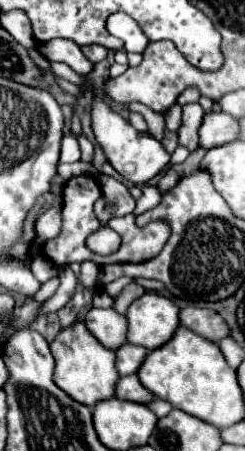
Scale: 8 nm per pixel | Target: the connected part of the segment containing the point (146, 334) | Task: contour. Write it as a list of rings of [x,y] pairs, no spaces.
[[[145,292],[127,314],[127,342],[155,350],[163,346],[179,326],[179,306],[157,292]]]

